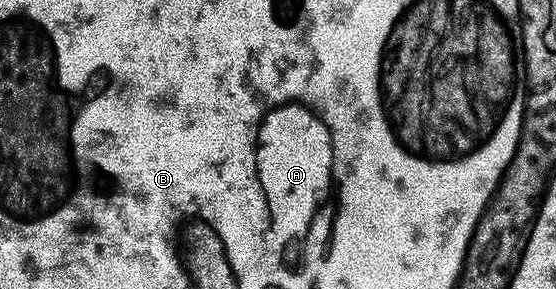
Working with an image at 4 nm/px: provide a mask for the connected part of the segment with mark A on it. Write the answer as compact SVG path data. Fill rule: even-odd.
M277 106L264 116L258 129L258 179L268 204L270 230L279 243L297 243L306 237L318 209L332 190L332 136L309 106Z

